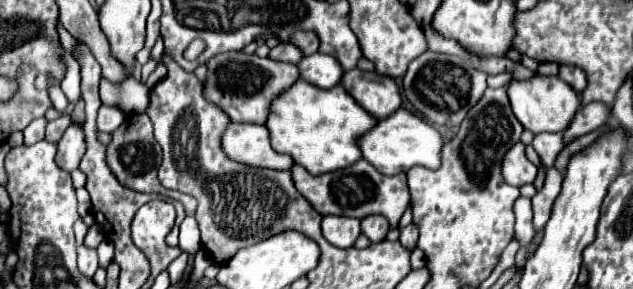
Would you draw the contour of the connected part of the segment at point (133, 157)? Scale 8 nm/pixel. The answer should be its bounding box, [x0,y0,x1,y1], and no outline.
[106,113,196,215]

